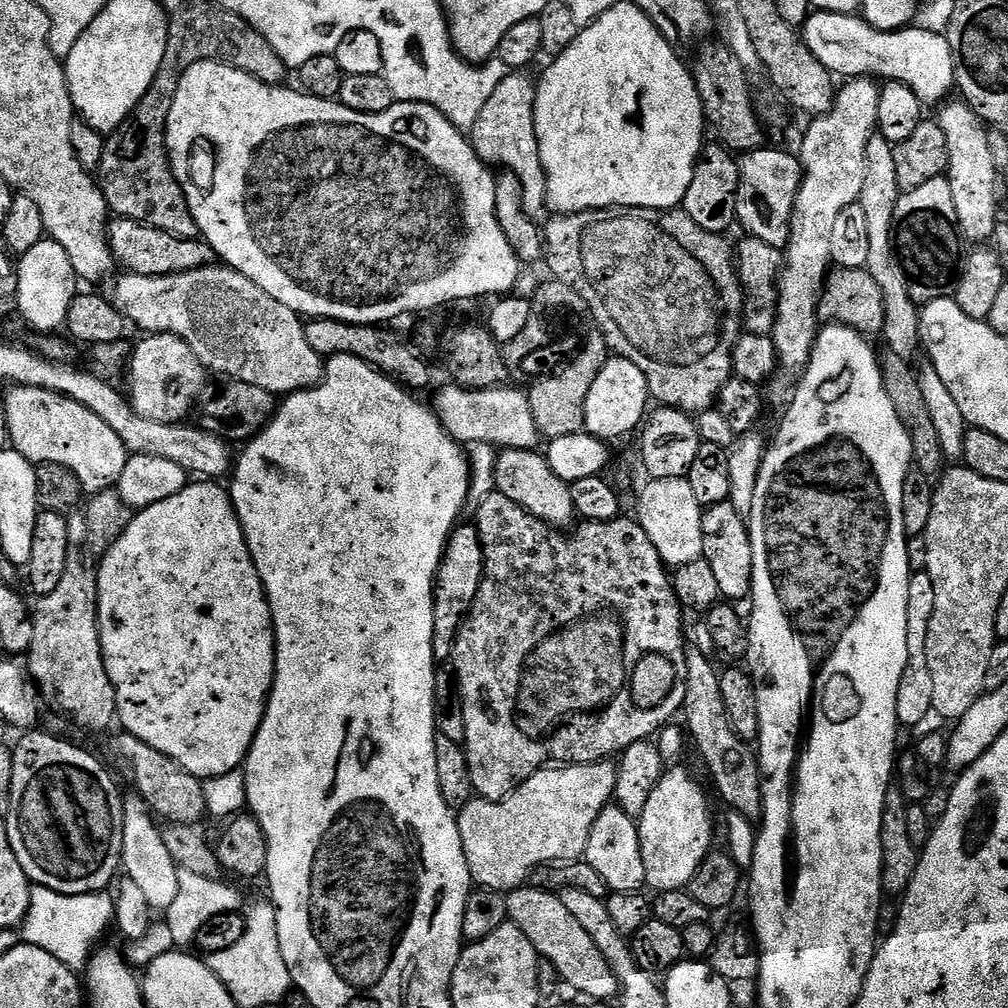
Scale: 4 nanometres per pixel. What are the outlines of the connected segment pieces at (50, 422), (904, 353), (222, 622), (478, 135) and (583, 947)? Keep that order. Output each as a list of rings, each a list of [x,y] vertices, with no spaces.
[[[17,384],[5,392],[8,393],[2,400],[2,407],[6,410],[8,438],[18,454],[36,466],[66,466],[88,494],[106,492],[119,485],[130,453],[122,438],[118,438],[118,434],[114,434],[98,414],[86,410],[86,406],[74,402],[69,396],[59,396],[56,392],[34,386]]]
[[[874,134],[866,146],[866,175],[862,178],[859,206],[864,215],[870,250],[866,253],[866,267],[870,278],[878,282],[878,290],[884,303],[884,330],[882,340],[885,340],[887,351],[893,352],[905,362],[912,362],[916,351],[921,351],[920,314],[915,300],[910,298],[908,279],[900,265],[900,259],[894,251],[894,206],[898,202],[901,190],[898,178],[894,174],[894,146],[886,138]]]
[[[189,482],[185,488],[178,490],[178,494],[170,494],[170,498],[162,498],[162,502],[154,502],[154,506],[146,506],[139,509],[133,515],[130,526],[126,526],[126,530],[122,530],[122,538],[118,538],[118,542],[114,542],[114,546],[110,546],[110,550],[98,560],[98,616],[100,618],[100,645],[102,646],[102,654],[104,655],[104,665],[106,666],[106,674],[110,674],[110,682],[116,691],[116,714],[118,724],[121,724],[123,731],[127,735],[138,738],[142,742],[146,742],[146,746],[154,746],[154,750],[158,750],[162,754],[166,754],[174,762],[178,762],[178,766],[182,766],[190,774],[199,776],[201,781],[210,779],[212,776],[230,774],[231,771],[239,769],[243,765],[244,759],[248,757],[250,746],[254,742],[254,738],[260,729],[260,723],[264,717],[264,711],[268,705],[268,695],[272,692],[272,684],[276,680],[276,635],[274,634],[274,626],[272,625],[272,611],[268,605],[268,599],[264,593],[264,583],[262,578],[258,578],[258,570],[254,566],[254,562],[250,558],[250,550],[246,546],[246,538],[244,531],[240,525],[238,514],[232,505],[232,497],[227,487],[219,488],[221,485],[216,482]]]
[[[524,70],[509,71],[502,82],[498,82],[498,90],[490,94],[482,114],[478,114],[478,122],[470,130],[472,148],[484,161],[485,165],[501,164],[504,170],[516,173],[522,186],[524,209],[534,221],[541,219],[540,215],[548,208],[548,183],[540,157],[538,138],[534,130],[534,102],[536,101],[537,81],[528,77]]]
[[[525,886],[517,888],[515,892],[507,893],[507,898],[509,921],[516,924],[518,930],[522,930],[522,934],[526,934],[526,938],[530,938],[537,956],[554,962],[561,980],[565,980],[579,990],[581,997],[588,998],[589,996],[592,1000],[608,1000],[611,996],[613,999],[619,993],[620,983],[616,981],[616,976],[602,954],[602,950],[598,950],[598,946],[594,946],[594,938],[590,938],[590,934],[586,934],[586,930],[582,930],[582,925],[576,921],[574,914],[570,914],[570,910],[566,910],[566,906],[562,906],[557,893],[546,892],[535,886]]]

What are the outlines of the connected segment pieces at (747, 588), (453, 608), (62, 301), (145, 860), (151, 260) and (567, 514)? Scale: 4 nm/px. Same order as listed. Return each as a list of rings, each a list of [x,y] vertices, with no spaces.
[[[731,502],[707,505],[702,514],[702,550],[702,559],[710,562],[710,570],[718,581],[721,597],[728,602],[747,601],[752,595],[754,550],[750,546],[745,513],[737,511]]]
[[[475,523],[463,524],[453,528],[450,534],[448,545],[444,547],[444,557],[440,560],[440,569],[436,571],[436,588],[432,591],[434,594],[434,654],[440,662],[451,661],[456,635],[468,616],[468,611],[472,608],[484,577],[484,555],[480,535]]]
[[[51,238],[38,242],[33,249],[24,252],[18,260],[16,273],[17,311],[40,334],[50,334],[67,323],[70,302],[78,294],[79,276],[76,275],[66,250]]]
[[[129,795],[124,802],[123,814],[123,858],[121,865],[127,879],[137,883],[149,900],[153,911],[165,912],[174,902],[180,881],[180,869],[166,849],[163,831],[156,828],[157,821],[148,811],[140,796]]]
[[[123,218],[109,219],[108,245],[119,267],[124,268],[125,273],[138,276],[168,276],[171,272],[198,270],[214,260],[212,247],[203,239],[183,240],[174,234],[166,234],[166,230]]]
[[[506,448],[496,457],[494,466],[496,491],[501,492],[510,502],[522,506],[534,518],[546,522],[552,528],[568,530],[577,519],[574,502],[570,499],[570,483],[558,478],[552,469],[552,461],[540,450],[531,448]]]

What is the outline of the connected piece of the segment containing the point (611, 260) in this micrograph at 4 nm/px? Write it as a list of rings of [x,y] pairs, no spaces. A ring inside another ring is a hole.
[[[595,208],[593,212],[573,212],[571,214],[556,214],[553,220],[543,225],[544,256],[548,260],[548,268],[555,279],[561,280],[566,286],[574,286],[578,294],[588,303],[588,311],[595,327],[606,338],[609,349],[615,355],[624,356],[642,374],[646,374],[649,397],[657,405],[665,408],[678,408],[681,412],[699,414],[717,403],[722,386],[731,380],[732,351],[736,340],[742,335],[742,313],[746,297],[740,287],[740,277],[736,275],[736,262],[734,248],[724,241],[725,237],[719,232],[707,232],[694,222],[682,210],[669,210],[666,208]]]

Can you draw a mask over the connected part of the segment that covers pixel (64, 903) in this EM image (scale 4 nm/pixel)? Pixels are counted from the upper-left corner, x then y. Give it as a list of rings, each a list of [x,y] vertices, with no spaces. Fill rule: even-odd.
[[[33,887],[28,917],[19,929],[19,939],[30,946],[38,946],[73,972],[80,974],[87,969],[94,949],[101,943],[104,931],[114,924],[116,905],[107,891],[92,892],[88,896],[67,896],[49,888]]]

